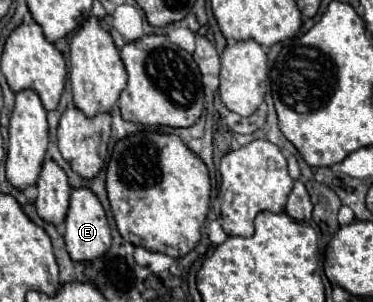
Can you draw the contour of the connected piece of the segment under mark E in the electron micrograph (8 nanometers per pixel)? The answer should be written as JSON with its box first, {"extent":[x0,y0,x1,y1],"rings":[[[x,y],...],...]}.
{"extent":[64,187,112,261],"rings":[[[88,187],[72,189],[70,207],[68,207],[64,223],[66,223],[66,233],[64,233],[66,249],[74,261],[92,261],[108,251],[112,237],[110,237],[106,211],[104,211],[100,199],[96,197],[96,193],[92,193]]]}

